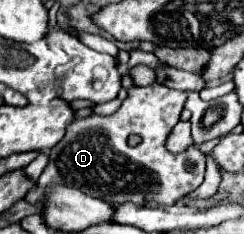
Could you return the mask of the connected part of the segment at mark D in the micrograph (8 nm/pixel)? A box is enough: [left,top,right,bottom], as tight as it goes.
[38,83,206,205]

